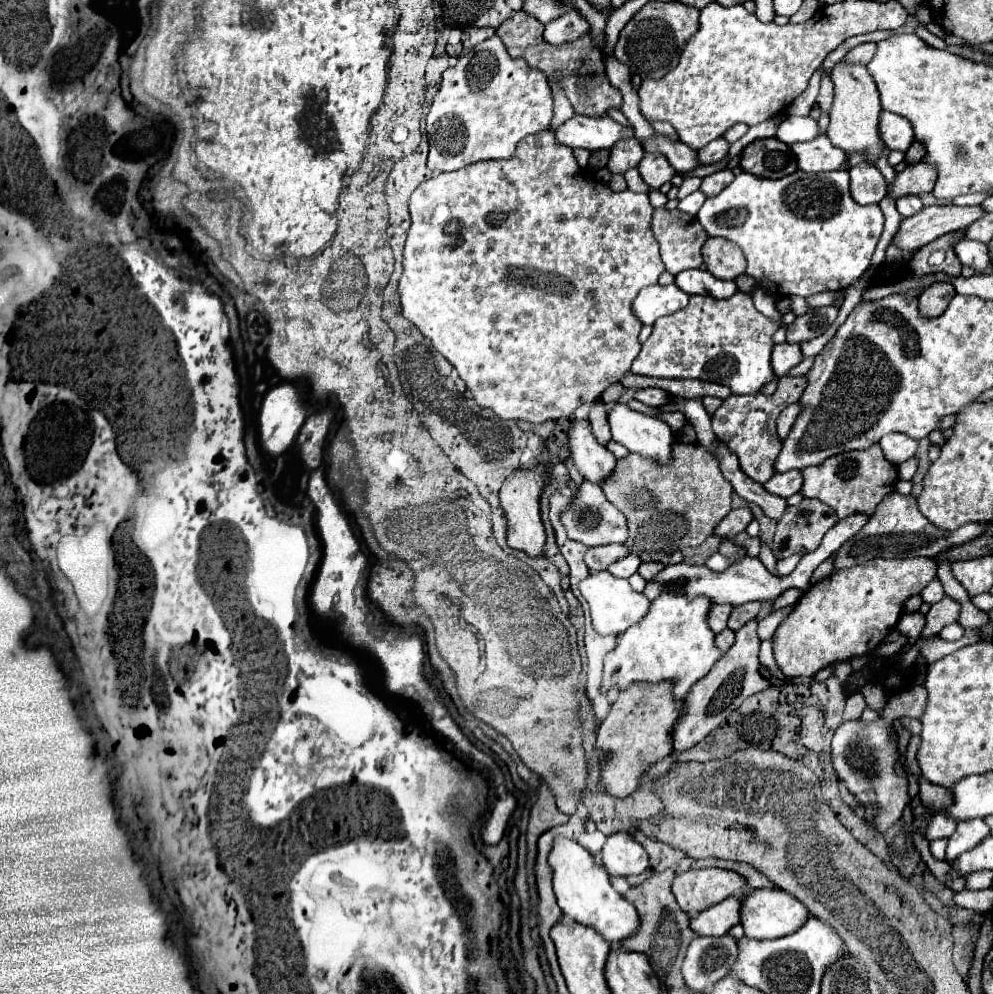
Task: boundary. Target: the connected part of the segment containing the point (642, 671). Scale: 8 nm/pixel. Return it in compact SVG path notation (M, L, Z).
M659 594L649 608L649 614L627 632L621 634L621 640L613 652L605 658L603 684L601 690L619 686L627 688L633 682L675 682L675 698L687 696L691 686L703 678L711 666L723 656L723 650L715 646L715 632L707 626L707 614L711 612L709 598L683 598L683 594Z

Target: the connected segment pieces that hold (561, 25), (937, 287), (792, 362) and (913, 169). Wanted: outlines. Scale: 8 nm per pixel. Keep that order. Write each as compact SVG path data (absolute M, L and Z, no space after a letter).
M573 8L571 12L563 14L561 18L549 22L545 26L543 38L551 44L561 44L561 42L575 40L581 34L587 34L587 30L589 30L589 22L579 14L577 8Z
M935 282L923 290L919 298L919 314L923 318L937 318L945 312L951 298L955 296L955 288L951 282Z
M783 342L783 344L777 344L773 348L773 354L771 354L771 366L773 366L773 372L781 378L785 374L789 374L789 370L793 366L797 366L799 362L803 360L803 352L799 348L799 344L789 344L789 342Z
M921 160L897 174L895 182L889 188L889 194L893 198L899 198L903 194L923 194L931 192L933 186L935 186L935 166L925 166L925 162Z

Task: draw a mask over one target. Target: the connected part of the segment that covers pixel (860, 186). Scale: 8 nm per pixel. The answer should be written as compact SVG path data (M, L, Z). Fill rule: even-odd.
M857 164L849 170L851 174L851 196L859 204L877 204L887 194L887 182L875 166Z

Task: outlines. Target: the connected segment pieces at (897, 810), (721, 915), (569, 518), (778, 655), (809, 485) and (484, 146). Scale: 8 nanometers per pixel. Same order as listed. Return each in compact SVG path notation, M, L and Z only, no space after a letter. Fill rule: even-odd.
M861 720L855 722L843 722L835 736L833 736L833 768L837 776L847 784L849 792L863 804L871 802L873 806L881 808L875 818L867 818L873 822L873 826L879 832L885 832L887 828L893 826L895 820L901 818L909 796L907 796L907 780L899 778L893 772L893 762L895 762L895 750L897 742L889 740L887 726L883 720L873 722L873 724L863 724Z
M731 896L691 918L691 928L701 936L723 936L731 926L741 922L741 904L743 898Z
M583 482L577 488L575 500L569 510L561 516L567 534L571 540L583 542L585 546L603 546L603 544L625 544L627 542L627 518L605 498L603 490L591 482Z
M875 558L871 562L865 562L863 566L851 566L849 570L835 570L831 576L813 584L795 604L793 612L777 628L773 640L773 654L781 672L789 678L813 676L815 672L831 664L871 654L885 640L885 636L897 626L905 602L911 596L921 594L921 590L935 578L935 574L937 566L935 560L931 558L903 558L903 560Z
M873 444L867 450L851 450L843 452L837 456L827 458L827 462L809 466L803 470L803 488L801 494L805 498L817 498L825 504L829 504L839 518L847 518L849 514L863 512L863 514L873 514L877 504L887 496L889 492L895 490L897 484L897 466L887 462L883 456L883 450L879 444Z
M493 36L471 50L467 50L457 66L443 72L441 88L427 112L427 138L429 160L427 166L433 172L451 172L465 168L479 160L505 160L511 158L521 138L549 128L553 116L553 96L543 72L527 66L525 60L513 60L499 36Z

